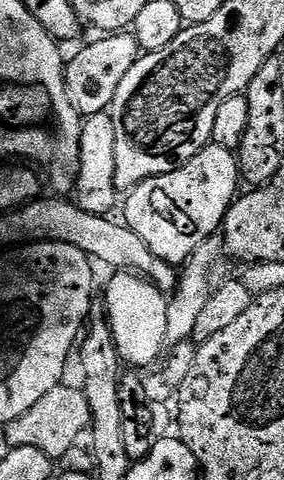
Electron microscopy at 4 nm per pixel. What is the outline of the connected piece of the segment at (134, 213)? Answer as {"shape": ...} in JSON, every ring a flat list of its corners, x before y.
{"shape":[[208,145,206,148,199,153,196,157,192,157,188,160,186,164,182,167,178,167,172,173,164,173,160,177,152,177,151,179,144,180,140,185,136,185,133,191,129,192,124,199,124,207,126,203,126,216,124,216,124,222,127,227,130,227,136,233,136,237,140,237,140,241,144,241,144,245,150,252,156,257,160,257,160,261,165,263,173,263,175,265,185,264,187,261,193,260,194,255,206,242,209,241,213,235,217,236,219,234,220,228,223,223,226,222,226,214,228,209,233,205,236,196,239,194,240,188,238,188,238,183,240,184,240,172,238,169,238,156,233,151,224,149,223,147,216,147,213,145]]}

